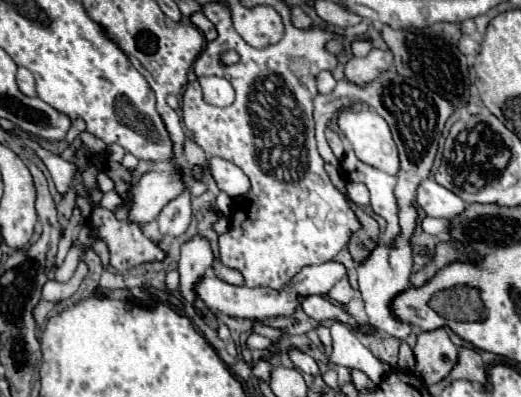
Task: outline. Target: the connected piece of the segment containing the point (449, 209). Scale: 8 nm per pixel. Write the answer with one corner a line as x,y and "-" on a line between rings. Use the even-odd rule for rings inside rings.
427,178
419,184
415,200
425,214
433,218
455,218
465,210
465,202
451,190
437,184
433,178

